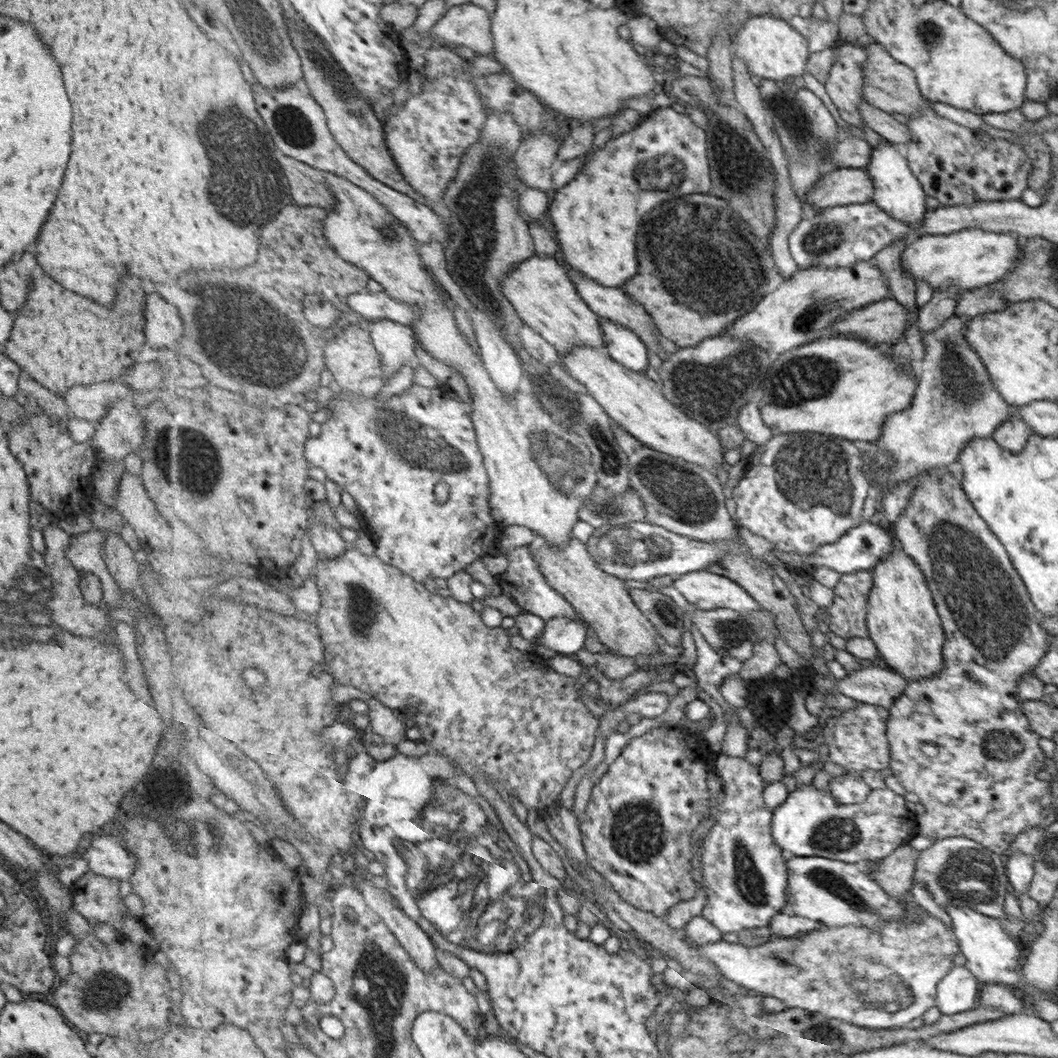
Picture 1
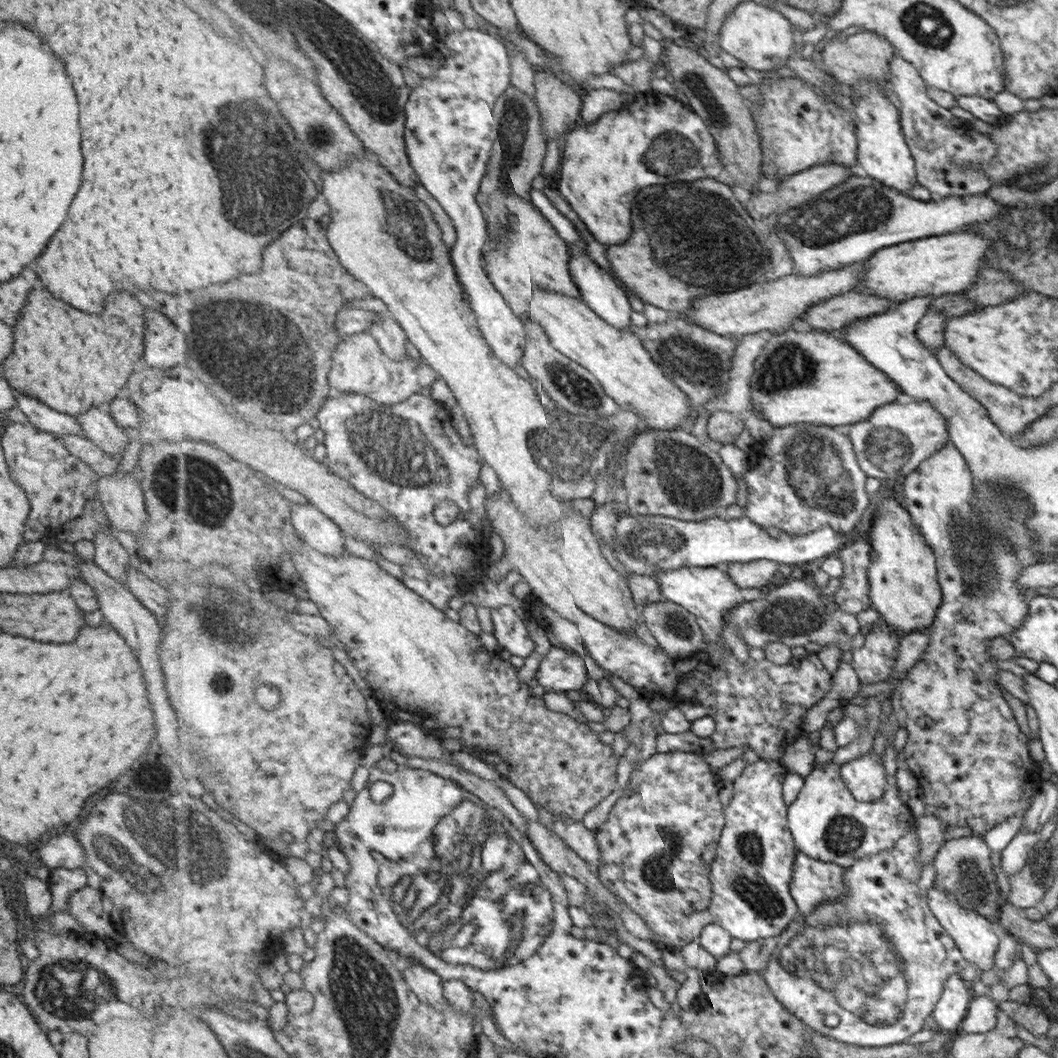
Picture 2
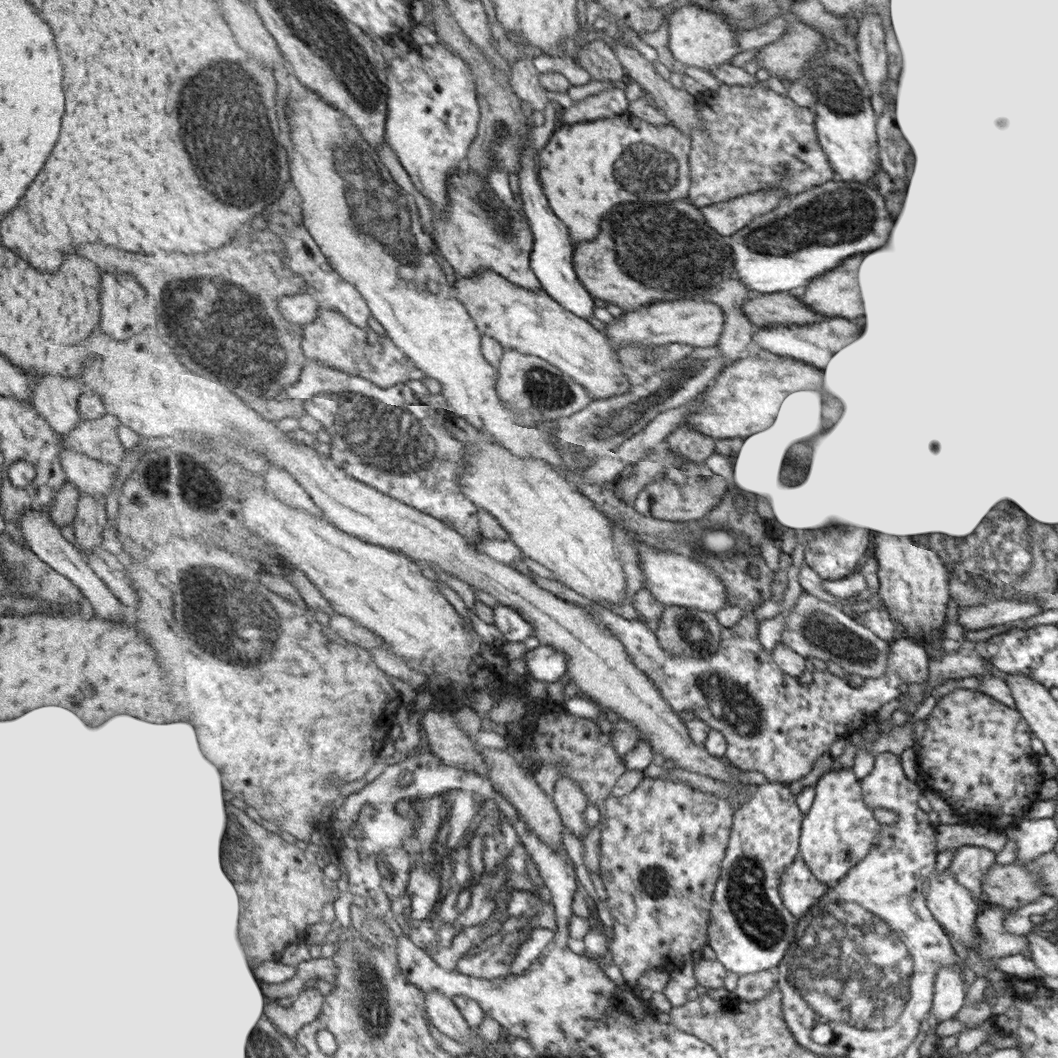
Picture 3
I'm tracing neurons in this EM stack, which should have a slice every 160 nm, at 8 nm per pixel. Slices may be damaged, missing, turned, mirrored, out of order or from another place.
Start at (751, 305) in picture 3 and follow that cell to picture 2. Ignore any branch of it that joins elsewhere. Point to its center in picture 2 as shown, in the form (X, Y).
(844, 309)

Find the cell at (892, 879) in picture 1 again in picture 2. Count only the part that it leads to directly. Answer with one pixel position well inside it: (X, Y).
(931, 832)

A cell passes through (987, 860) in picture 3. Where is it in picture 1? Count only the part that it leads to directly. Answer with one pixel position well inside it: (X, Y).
(962, 873)

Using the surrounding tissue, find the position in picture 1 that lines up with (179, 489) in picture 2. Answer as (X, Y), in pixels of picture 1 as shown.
(172, 461)

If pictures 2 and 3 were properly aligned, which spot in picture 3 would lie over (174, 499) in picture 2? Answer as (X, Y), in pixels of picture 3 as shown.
(166, 494)

